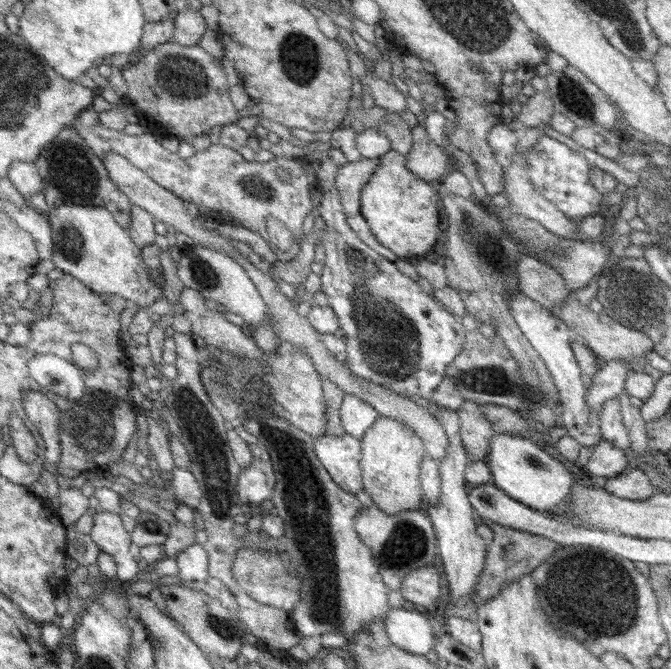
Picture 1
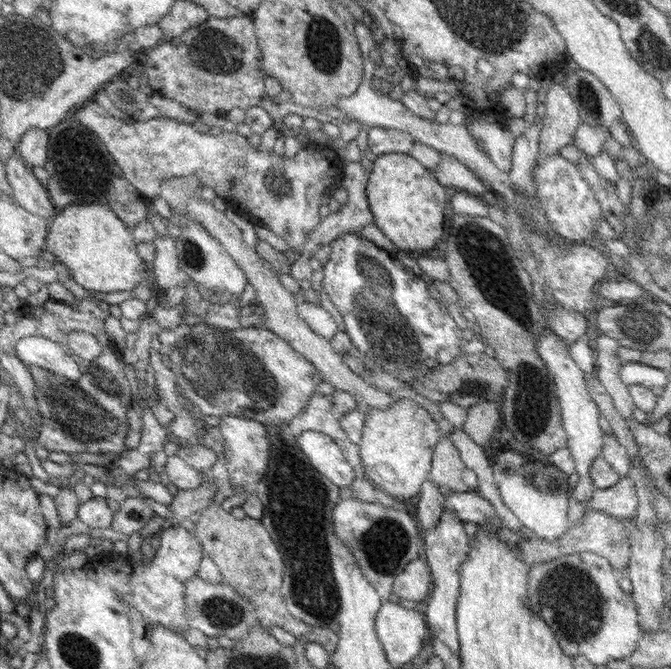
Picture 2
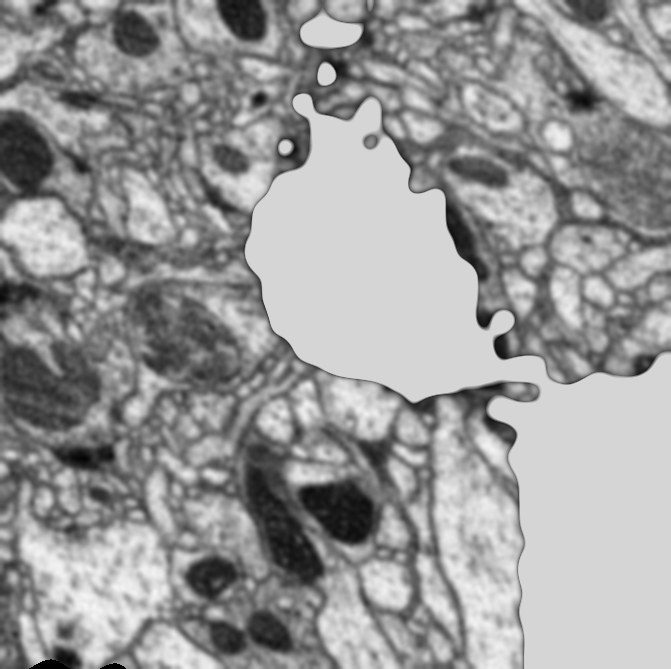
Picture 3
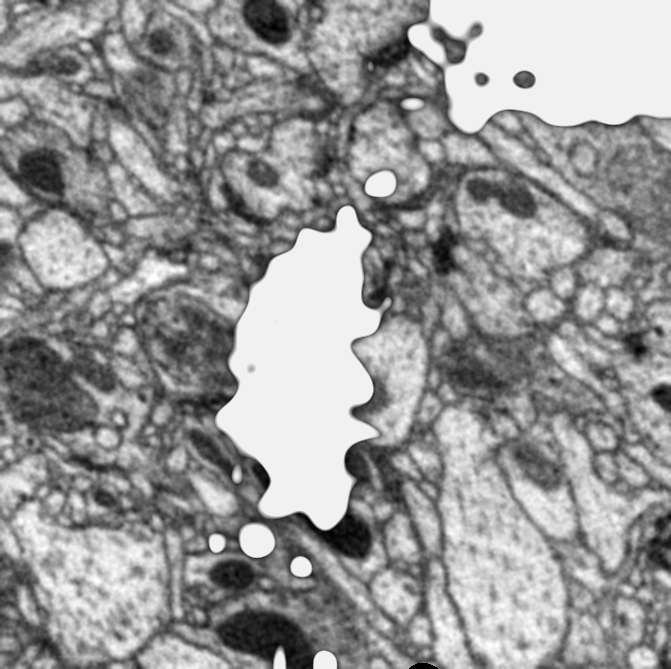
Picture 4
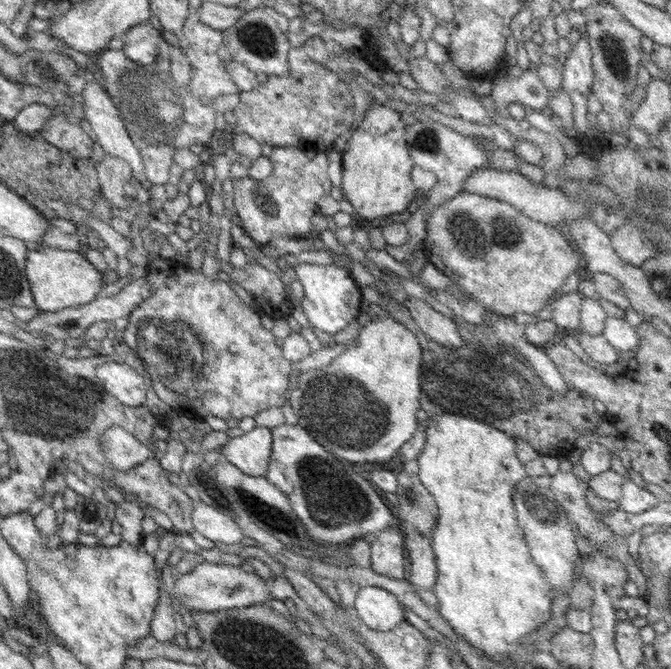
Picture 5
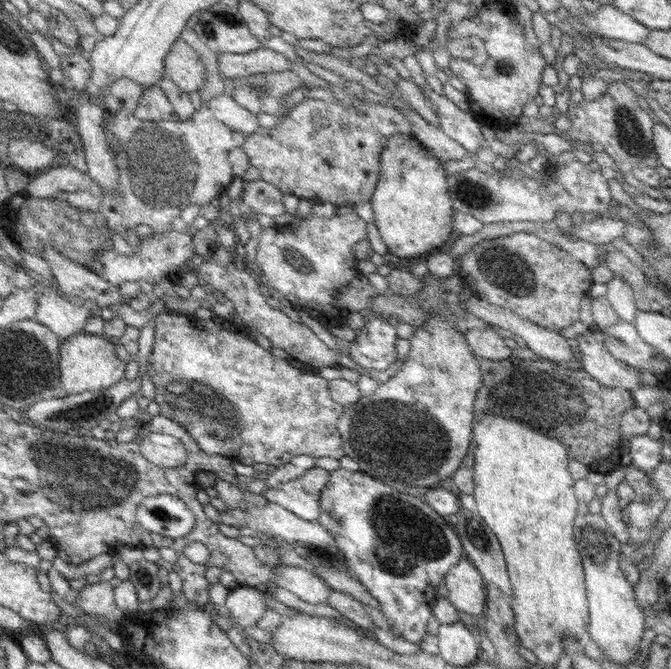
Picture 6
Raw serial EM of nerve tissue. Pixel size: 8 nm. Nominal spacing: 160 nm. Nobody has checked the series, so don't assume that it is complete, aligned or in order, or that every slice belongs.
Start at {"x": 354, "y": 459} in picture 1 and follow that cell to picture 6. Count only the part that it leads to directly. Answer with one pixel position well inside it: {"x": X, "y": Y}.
{"x": 301, "y": 496}

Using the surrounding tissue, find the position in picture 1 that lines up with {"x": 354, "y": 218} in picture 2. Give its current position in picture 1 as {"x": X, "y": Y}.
{"x": 349, "y": 223}

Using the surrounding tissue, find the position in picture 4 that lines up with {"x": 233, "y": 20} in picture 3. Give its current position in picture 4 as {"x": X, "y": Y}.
{"x": 265, "y": 29}

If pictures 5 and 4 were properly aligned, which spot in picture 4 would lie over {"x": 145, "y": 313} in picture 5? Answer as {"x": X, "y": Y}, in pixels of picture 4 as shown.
{"x": 146, "y": 295}

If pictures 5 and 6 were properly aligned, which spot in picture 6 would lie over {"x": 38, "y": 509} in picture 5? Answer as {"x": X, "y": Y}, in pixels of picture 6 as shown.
{"x": 95, "y": 579}

